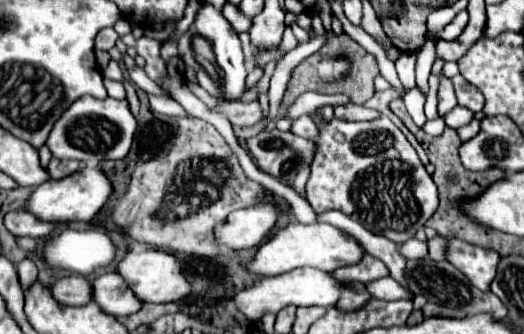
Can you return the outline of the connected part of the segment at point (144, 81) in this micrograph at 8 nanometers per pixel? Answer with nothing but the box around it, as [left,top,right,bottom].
[129,66,167,96]

